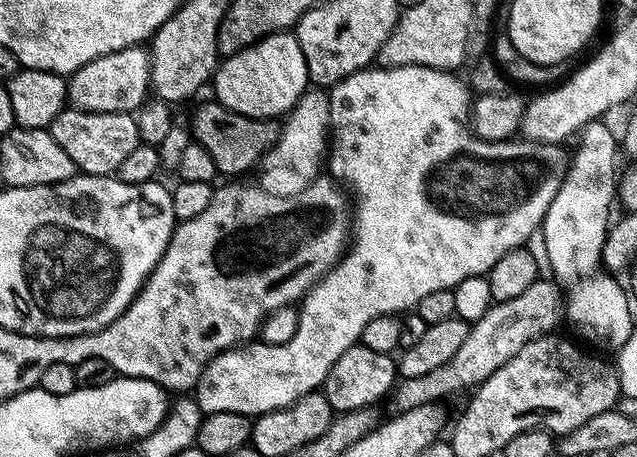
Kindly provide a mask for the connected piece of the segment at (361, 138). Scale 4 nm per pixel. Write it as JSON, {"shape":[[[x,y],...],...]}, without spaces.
{"shape":[[[368,67],[349,75],[344,81],[338,81],[330,86],[331,98],[331,126],[329,141],[329,163],[331,161],[330,176],[344,186],[351,185],[353,194],[353,236],[349,242],[349,248],[339,264],[334,265],[322,279],[320,279],[310,293],[303,296],[299,310],[299,326],[293,331],[293,339],[289,339],[280,345],[266,345],[262,339],[254,343],[244,343],[234,349],[226,349],[224,353],[218,353],[205,367],[201,379],[195,384],[193,396],[195,402],[206,415],[217,411],[237,411],[249,418],[256,418],[261,413],[268,413],[274,409],[289,407],[297,399],[301,399],[307,393],[314,393],[323,384],[323,380],[329,375],[329,367],[349,351],[349,347],[360,344],[366,325],[377,315],[406,314],[414,310],[432,291],[442,289],[454,289],[465,279],[481,277],[487,274],[501,259],[501,255],[509,255],[509,251],[522,249],[528,244],[531,236],[540,232],[543,220],[547,217],[549,203],[557,195],[561,183],[567,174],[569,153],[563,145],[546,145],[526,139],[512,139],[510,141],[486,141],[475,134],[471,128],[471,106],[473,93],[468,82],[463,81],[454,72],[433,67]]]}

